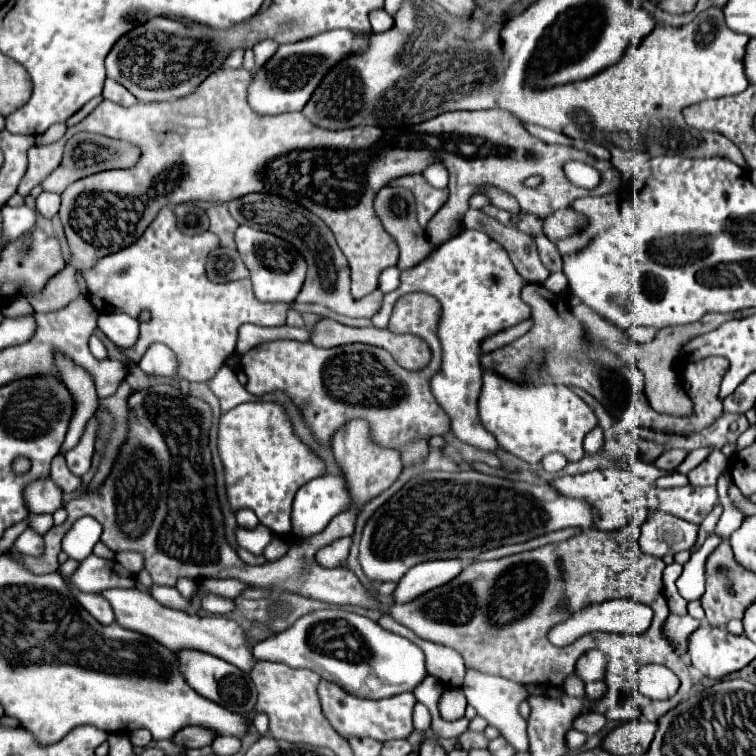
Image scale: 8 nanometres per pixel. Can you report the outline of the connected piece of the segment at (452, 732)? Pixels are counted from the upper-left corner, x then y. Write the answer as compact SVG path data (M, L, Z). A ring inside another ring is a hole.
M432 719L432 729L438 737L460 737L468 729L468 719L456 719L456 721L446 721L446 719Z

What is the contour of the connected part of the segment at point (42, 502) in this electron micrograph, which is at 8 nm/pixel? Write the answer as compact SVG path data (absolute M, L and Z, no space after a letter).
M40 477L28 483L24 489L24 501L28 503L26 507L30 515L40 515L40 513L54 515L58 509L64 507L62 497L64 491L50 477Z

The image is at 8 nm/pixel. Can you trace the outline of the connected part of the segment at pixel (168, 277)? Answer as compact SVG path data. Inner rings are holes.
M162 207L162 211L156 215L156 219L150 223L150 227L144 231L144 235L130 247L108 255L96 263L94 269L82 271L86 287L88 287L88 297L90 301L100 309L100 301L104 301L108 307L112 305L114 309L120 309L128 313L130 317L138 319L142 311L150 313L148 321L140 323L140 337L132 349L126 349L124 355L128 361L138 363L144 351L152 343L164 343L168 345L176 357L178 357L178 375L176 379L188 379L188 381L208 381L216 375L216 371L222 367L226 357L230 357L236 349L236 337L238 337L238 327L244 323L256 323L260 327L278 327L286 323L286 313L290 305L286 303L260 303L254 297L252 283L248 279L242 281L230 281L230 283L212 283L206 273L206 253L218 247L218 235L212 231L206 231L202 235L184 235L176 227L176 215L172 209Z

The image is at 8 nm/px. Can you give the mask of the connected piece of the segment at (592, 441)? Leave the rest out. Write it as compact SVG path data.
M594 427L594 429L586 435L586 439L584 439L584 451L586 451L588 455L594 455L594 453L598 453L598 451L602 449L602 445L604 445L602 429L600 429L600 427Z

